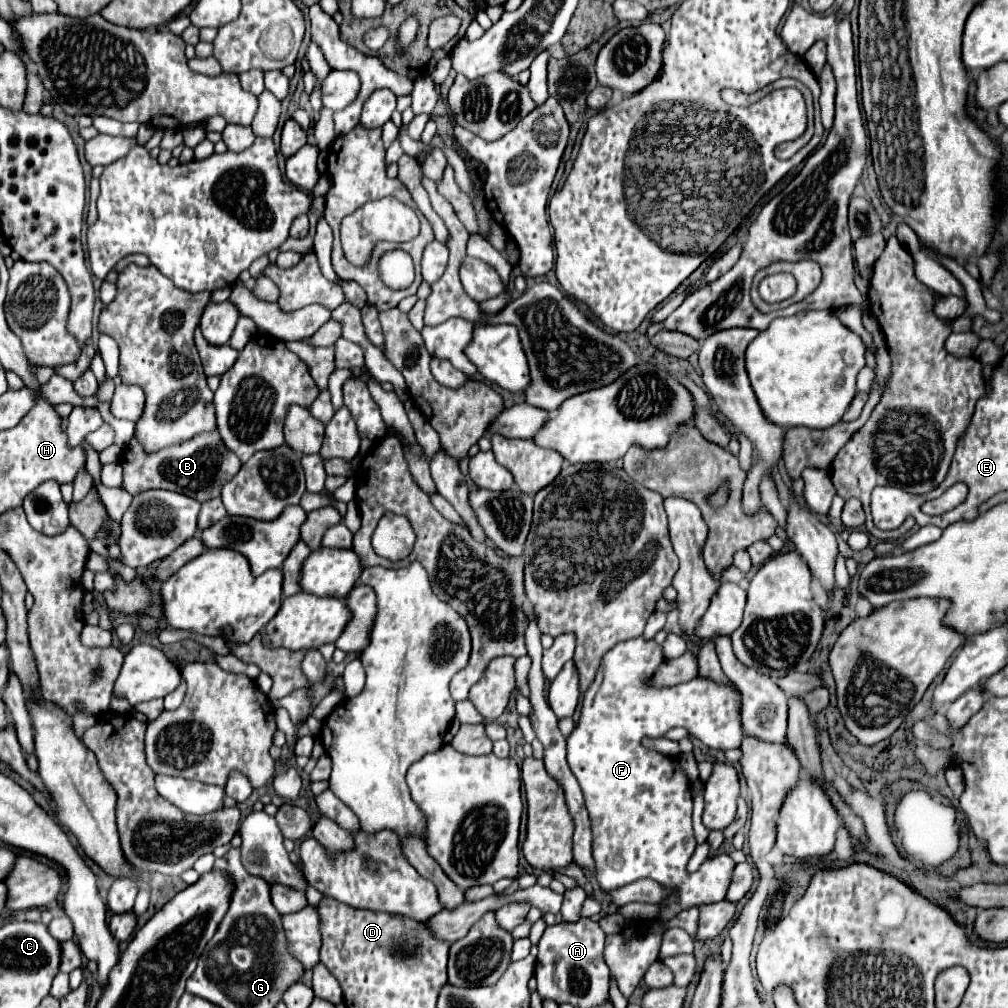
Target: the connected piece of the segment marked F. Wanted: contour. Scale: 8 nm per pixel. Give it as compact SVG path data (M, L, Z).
M643 636L617 644L601 658L599 672L585 692L581 718L567 736L567 764L581 784L585 806L589 810L592 834L595 836L592 854L595 854L593 858L599 886L603 890L615 890L635 880L651 878L663 886L677 888L677 892L663 902L665 908L661 912L661 920L669 920L679 910L725 898L735 862L731 856L719 854L705 860L697 872L689 874L686 866L697 846L692 826L693 798L689 792L689 780L675 758L667 758L655 750L645 750L641 746L641 738L661 738L671 728L684 727L709 748L737 748L741 742L741 716L739 694L727 686L719 686L703 678L695 678L673 688L649 688L647 678L659 668L661 662L661 646L655 640L645 640Z

